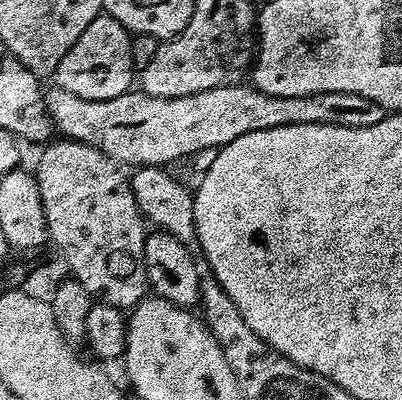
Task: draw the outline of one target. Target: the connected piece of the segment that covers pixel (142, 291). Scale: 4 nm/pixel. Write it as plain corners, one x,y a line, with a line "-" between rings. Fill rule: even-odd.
57,138
41,151
44,152
34,166
34,174
42,197
44,222
48,224
51,246
60,250
59,258
64,259
71,278
78,280
97,303
131,309
144,302
150,291
144,268
146,220
136,204
129,176
123,175
123,170
98,149
73,139

